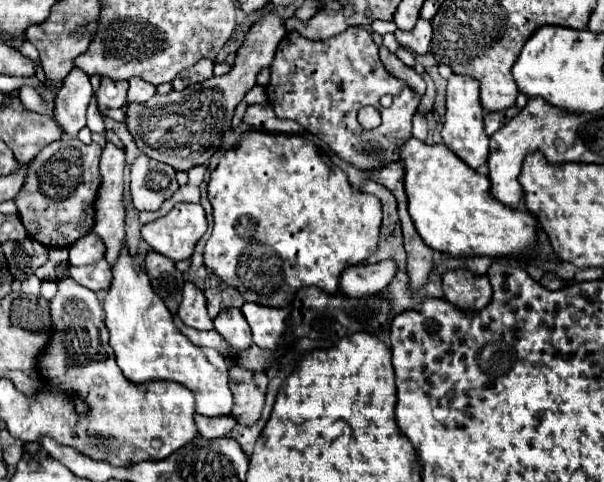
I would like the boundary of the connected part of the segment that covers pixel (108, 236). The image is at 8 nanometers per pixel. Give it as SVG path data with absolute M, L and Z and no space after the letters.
M107 143L107 147L103 149L101 155L101 177L103 183L99 187L99 197L95 203L95 227L93 231L103 239L107 253L105 259L109 261L109 265L113 265L119 257L121 251L121 237L125 237L125 209L123 209L123 167L125 167L125 151L117 149L113 143Z

